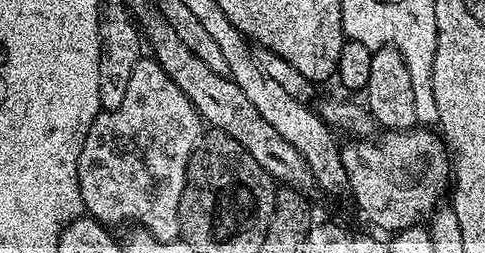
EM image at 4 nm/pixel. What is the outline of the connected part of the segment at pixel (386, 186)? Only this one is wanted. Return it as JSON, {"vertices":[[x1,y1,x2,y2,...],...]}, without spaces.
{"vertices":[[427,126,387,130,383,137,359,138,342,145,341,162,345,166,349,196,355,199,364,218,384,228,387,234,426,221,440,207,439,199,448,195,453,180,451,158,442,135,434,136,431,132,434,131]]}

